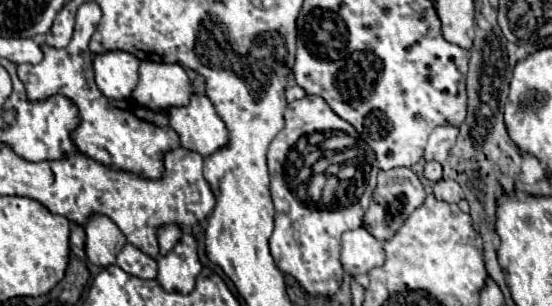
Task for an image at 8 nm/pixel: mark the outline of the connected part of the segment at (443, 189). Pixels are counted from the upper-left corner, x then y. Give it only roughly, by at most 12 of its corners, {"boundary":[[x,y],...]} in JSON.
{"boundary":[[454,180],[434,184],[438,200],[458,204],[464,192]]}

